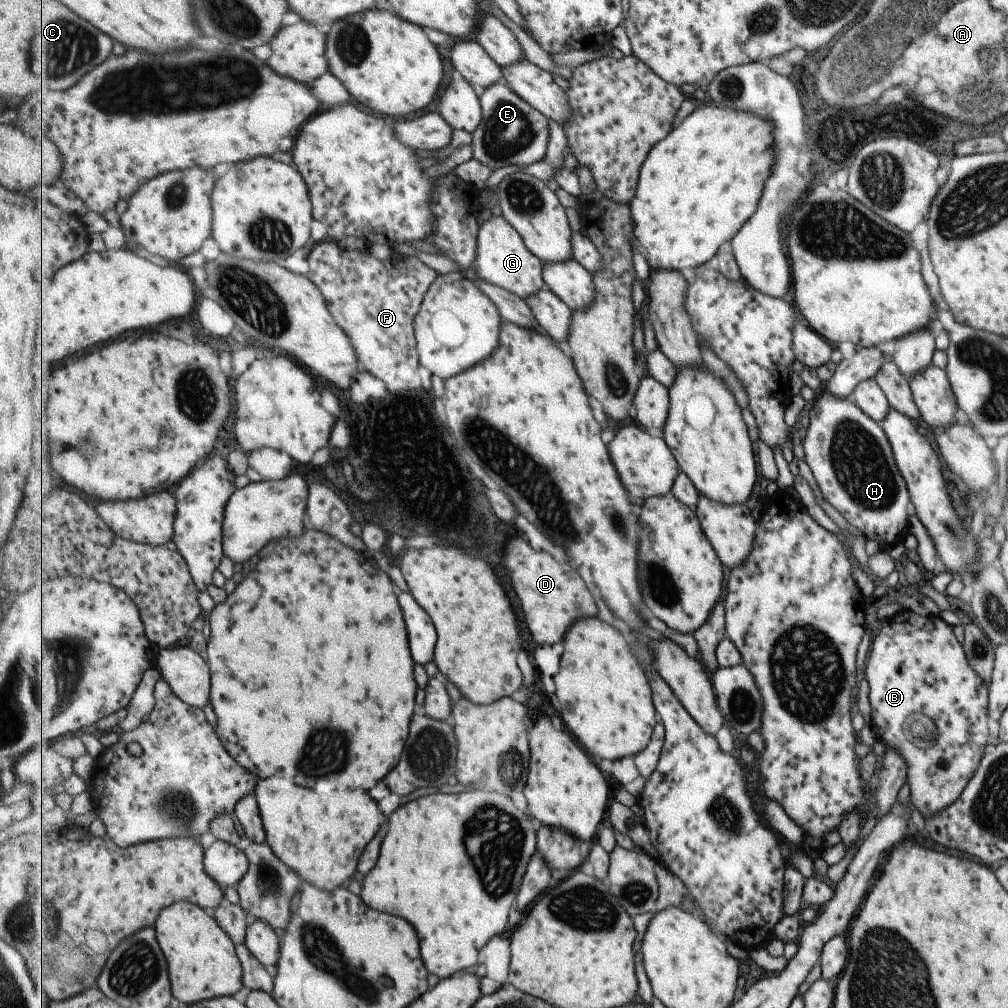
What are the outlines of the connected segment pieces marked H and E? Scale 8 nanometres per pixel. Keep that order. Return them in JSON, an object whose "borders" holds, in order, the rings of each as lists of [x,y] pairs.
{"borders":[[[[819,389],[816,393],[815,403],[813,403],[813,406],[810,406],[808,411],[808,424],[805,426],[806,430],[802,448],[804,452],[803,458],[812,472],[812,476],[815,480],[815,484],[817,484],[817,488],[819,488],[819,492],[822,494],[823,498],[825,498],[825,500],[833,506],[843,518],[845,518],[847,523],[857,527],[864,534],[866,539],[875,540],[875,542],[880,545],[881,550],[885,550],[888,546],[893,546],[895,543],[901,543],[905,534],[908,533],[906,520],[907,514],[912,511],[912,504],[909,502],[910,500],[905,481],[900,475],[898,468],[895,466],[892,450],[883,429],[880,427],[879,423],[876,423],[872,418],[869,418],[858,405],[851,403],[847,397],[838,397],[831,393],[827,395],[822,389]]],[[[505,81],[482,90],[481,102],[482,123],[472,134],[473,158],[493,171],[509,164],[517,164],[522,168],[523,165],[545,158],[549,144],[549,120],[542,112],[523,100]]]]}

